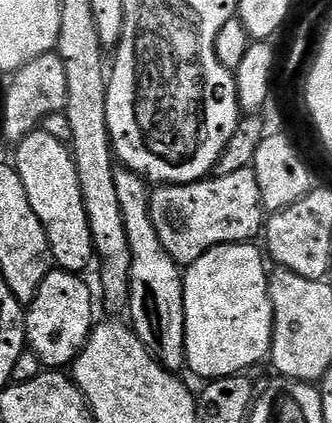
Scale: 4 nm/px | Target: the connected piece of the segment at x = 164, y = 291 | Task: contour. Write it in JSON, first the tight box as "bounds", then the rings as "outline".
{"bounds":[115,167,185,371],"outline":[[[124,167],[115,168],[115,192],[119,195],[119,207],[123,207],[123,223],[127,231],[127,239],[131,243],[131,279],[129,280],[129,303],[127,306],[128,320],[137,338],[149,349],[149,354],[160,363],[164,369],[181,371],[185,364],[185,283],[182,270],[177,262],[171,259],[171,255],[159,243],[159,235],[151,223],[149,214],[150,186],[145,178],[138,173],[132,173]]]}

